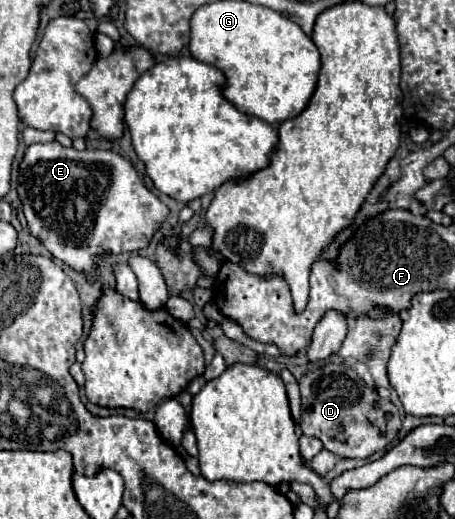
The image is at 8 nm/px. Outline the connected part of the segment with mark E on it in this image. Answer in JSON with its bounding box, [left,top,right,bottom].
[17,141,169,279]

